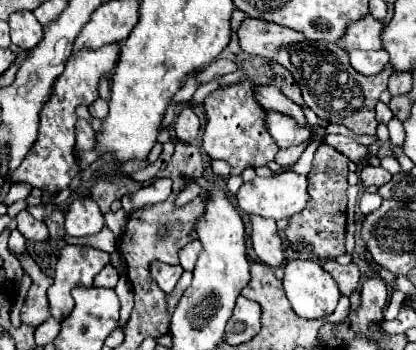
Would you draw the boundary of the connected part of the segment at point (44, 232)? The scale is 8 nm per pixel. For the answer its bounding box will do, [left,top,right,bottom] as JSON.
[16,211,48,243]

